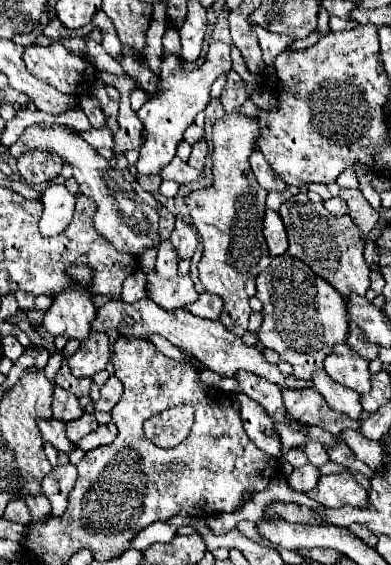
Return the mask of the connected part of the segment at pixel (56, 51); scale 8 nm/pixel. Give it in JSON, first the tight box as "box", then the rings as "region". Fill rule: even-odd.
{"box":[23,41,97,97],"region":[[[57,41],[51,43],[51,45],[47,45],[47,47],[39,47],[39,45],[27,47],[25,53],[23,53],[23,61],[25,61],[27,71],[31,75],[35,75],[37,79],[41,79],[47,85],[53,85],[57,91],[67,93],[67,95],[73,95],[73,97],[83,97],[83,95],[91,93],[93,91],[93,85],[97,81],[97,69],[91,63],[91,59],[71,53],[69,49],[65,49]]]}

